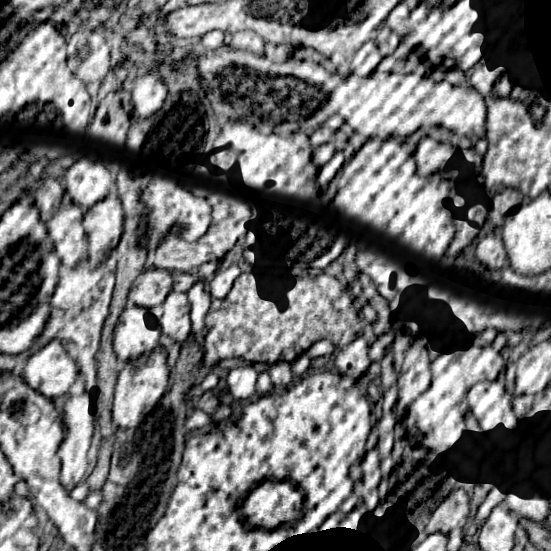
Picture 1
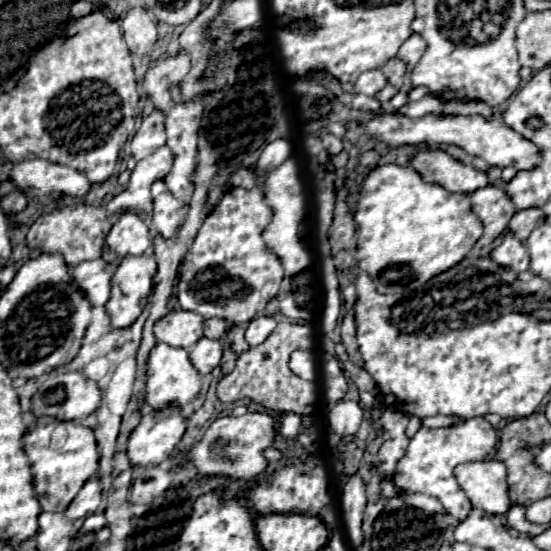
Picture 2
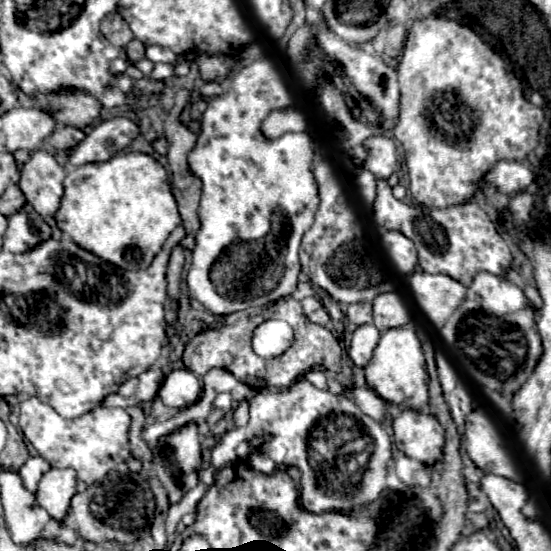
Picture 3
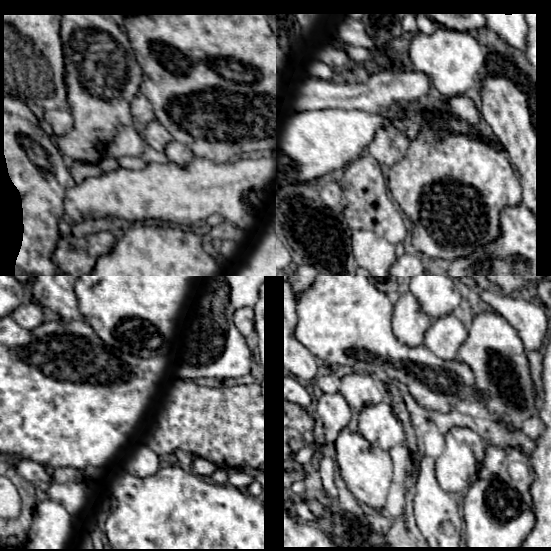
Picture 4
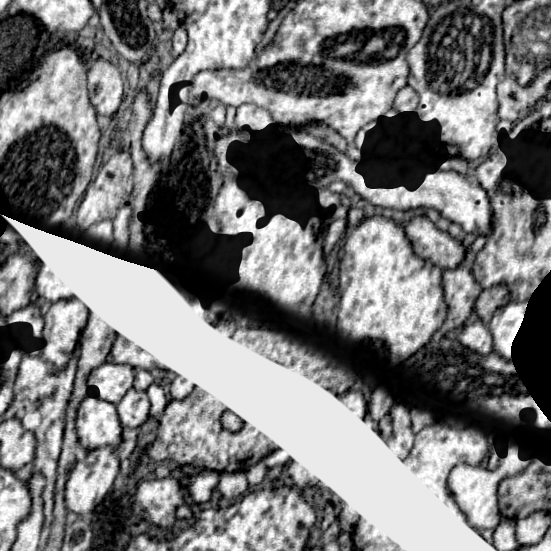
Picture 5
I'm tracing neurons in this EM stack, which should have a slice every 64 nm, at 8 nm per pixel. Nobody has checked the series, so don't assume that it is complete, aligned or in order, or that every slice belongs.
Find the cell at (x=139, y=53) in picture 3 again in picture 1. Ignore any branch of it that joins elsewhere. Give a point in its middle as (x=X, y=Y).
(x=386, y=41)

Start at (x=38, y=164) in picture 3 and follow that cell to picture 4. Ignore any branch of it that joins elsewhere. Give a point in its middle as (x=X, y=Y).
(x=53, y=282)

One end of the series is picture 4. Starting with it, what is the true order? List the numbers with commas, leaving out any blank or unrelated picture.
4, 1, 5, 2, 3

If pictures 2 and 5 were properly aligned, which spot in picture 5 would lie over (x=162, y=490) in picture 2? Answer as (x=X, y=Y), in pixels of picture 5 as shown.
(x=90, y=546)

